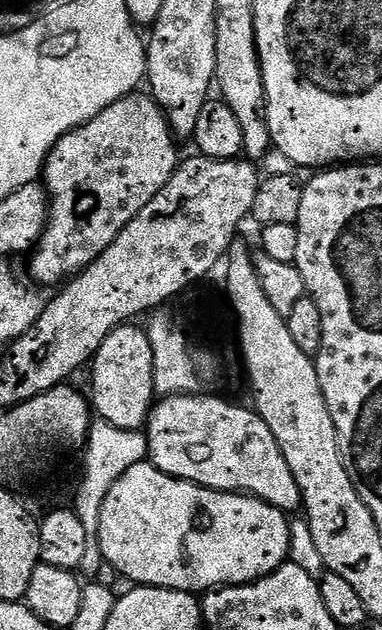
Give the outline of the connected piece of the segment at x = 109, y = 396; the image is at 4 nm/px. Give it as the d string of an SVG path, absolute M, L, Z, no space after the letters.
M125 325L114 329L110 333L110 337L106 337L106 341L102 341L100 348L96 350L95 355L92 356L90 360L90 368L92 367L92 395L90 394L90 406L97 416L103 422L114 425L118 429L126 429L127 431L140 431L141 428L145 426L147 422L148 413L152 408L154 402L154 392L156 391L156 382L152 380L154 377L154 349L150 345L148 340L148 332L143 326L136 327L140 325Z

